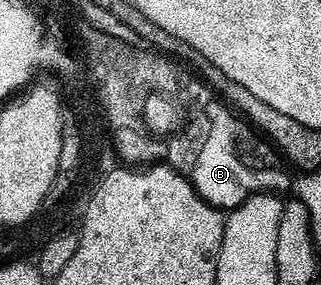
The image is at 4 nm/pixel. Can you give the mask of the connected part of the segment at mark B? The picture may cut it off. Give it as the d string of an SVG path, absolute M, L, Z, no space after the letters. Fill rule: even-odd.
M221 101L210 108L213 133L207 140L196 168L197 192L200 196L214 208L229 210L237 208L247 197L259 192L287 191L291 187L292 178L282 166L284 162L277 149L261 139L254 141L249 149L250 140L238 122L239 117L230 115L226 110Z

